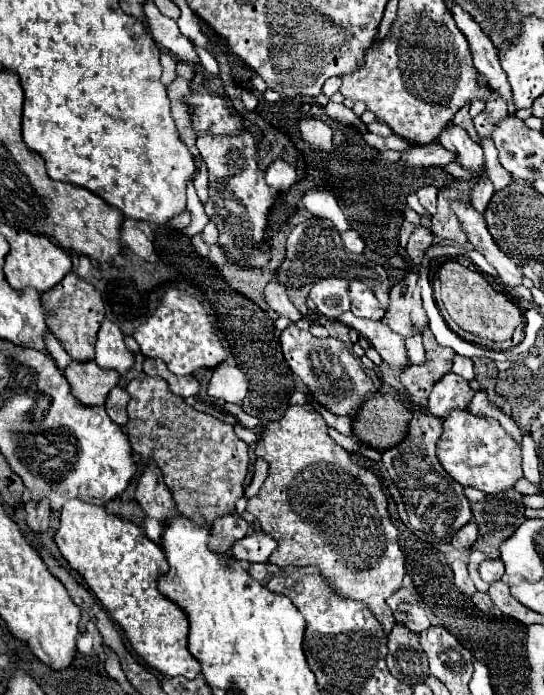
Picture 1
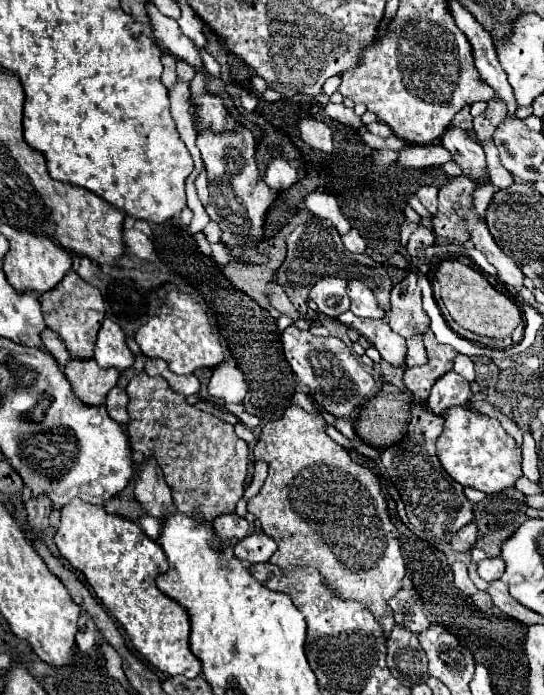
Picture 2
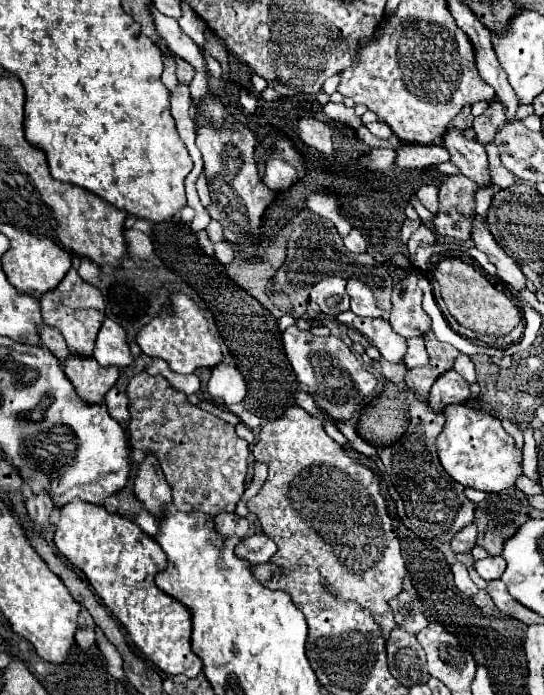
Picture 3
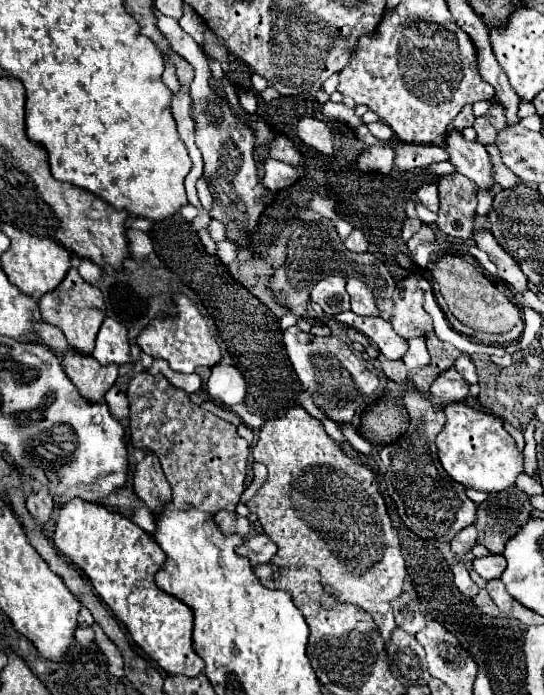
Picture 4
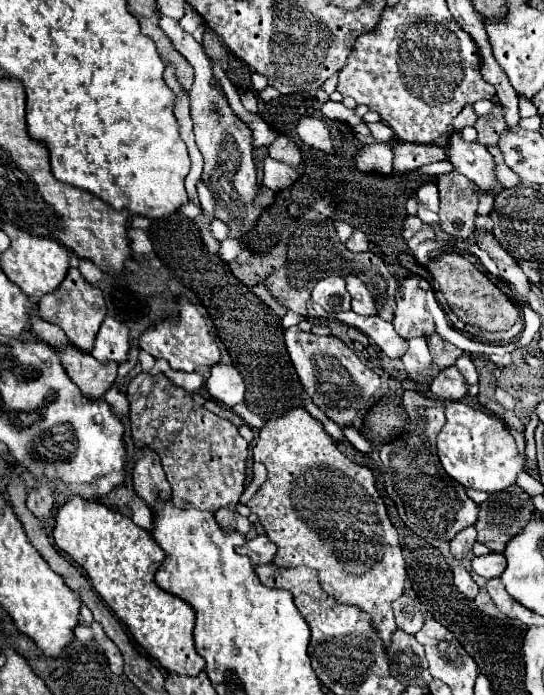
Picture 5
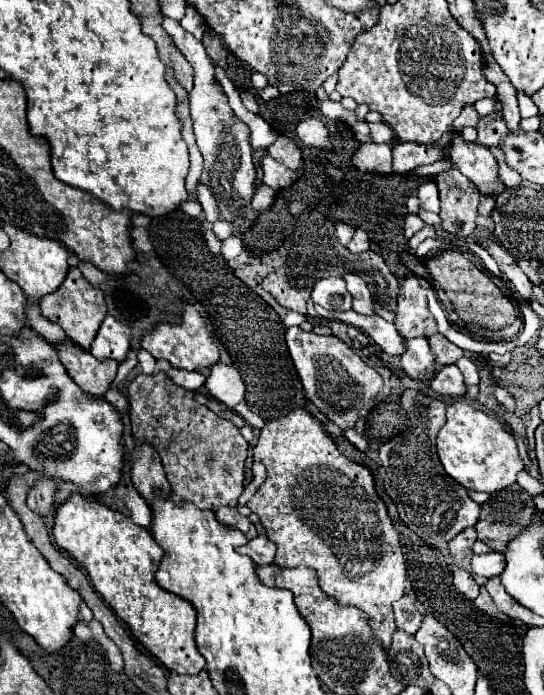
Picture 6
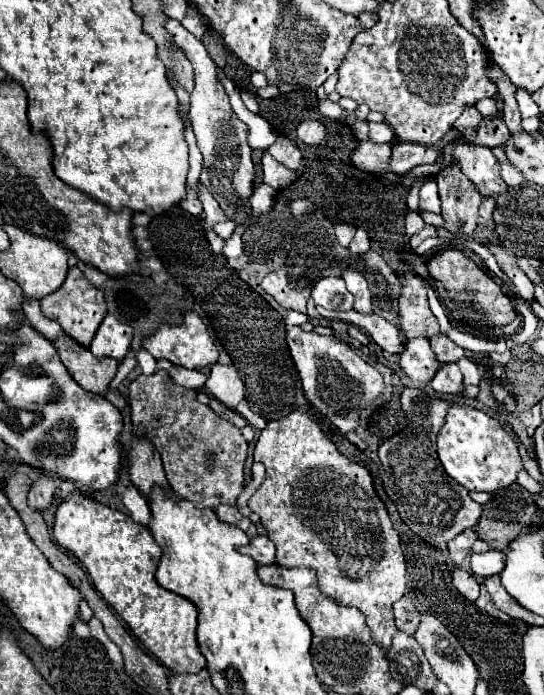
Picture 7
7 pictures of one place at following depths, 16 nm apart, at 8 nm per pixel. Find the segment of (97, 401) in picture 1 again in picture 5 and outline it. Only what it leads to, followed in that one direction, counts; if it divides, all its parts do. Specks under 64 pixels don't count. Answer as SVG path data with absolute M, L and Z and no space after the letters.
M70 346L60 352L60 360L70 380L90 400L102 400L118 374L118 364L100 364L94 356Z

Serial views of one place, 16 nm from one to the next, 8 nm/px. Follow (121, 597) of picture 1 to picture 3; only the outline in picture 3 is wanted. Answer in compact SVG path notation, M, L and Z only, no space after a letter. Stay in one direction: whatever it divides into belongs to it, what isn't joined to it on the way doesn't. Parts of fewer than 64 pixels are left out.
M74 498L60 508L54 544L74 568L84 572L96 596L126 628L134 646L146 660L168 676L184 674L186 678L194 678L202 672L200 658L196 658L190 648L190 612L178 600L160 592L154 582L156 574L166 570L164 550L138 524L106 512L104 506Z

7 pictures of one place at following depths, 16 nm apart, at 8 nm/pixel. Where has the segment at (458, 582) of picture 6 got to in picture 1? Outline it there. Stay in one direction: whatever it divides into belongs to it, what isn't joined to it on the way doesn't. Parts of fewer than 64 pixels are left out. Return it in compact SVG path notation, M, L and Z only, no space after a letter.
M456 560L454 564L452 564L452 570L454 570L454 582L456 582L456 586L464 592L464 594L474 594L476 592L476 588L474 588L474 582L470 580L470 576L468 576L468 570L466 570L466 562L462 562L462 560Z

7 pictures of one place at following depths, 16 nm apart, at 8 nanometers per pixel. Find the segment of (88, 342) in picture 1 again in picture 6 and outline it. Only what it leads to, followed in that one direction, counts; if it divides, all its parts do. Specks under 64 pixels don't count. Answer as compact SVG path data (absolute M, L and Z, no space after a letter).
M70 268L64 284L60 284L60 288L56 292L40 298L40 312L46 320L62 326L66 336L72 342L76 342L76 346L90 350L98 328L100 328L102 320L106 318L106 302L104 302L104 294L100 288L92 286L78 268Z

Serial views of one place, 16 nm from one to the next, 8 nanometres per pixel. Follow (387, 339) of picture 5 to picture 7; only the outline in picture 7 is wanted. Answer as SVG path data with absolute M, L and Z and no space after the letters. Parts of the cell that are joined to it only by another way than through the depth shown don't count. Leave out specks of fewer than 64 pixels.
M316 306L321 316L327 319L336 319L348 324L358 326L362 332L366 332L384 352L388 354L400 354L404 352L404 340L400 338L398 330L394 324L390 324L388 320L384 320L382 316L370 314L370 316L360 316L354 310L350 311L334 311L326 310L321 306Z

